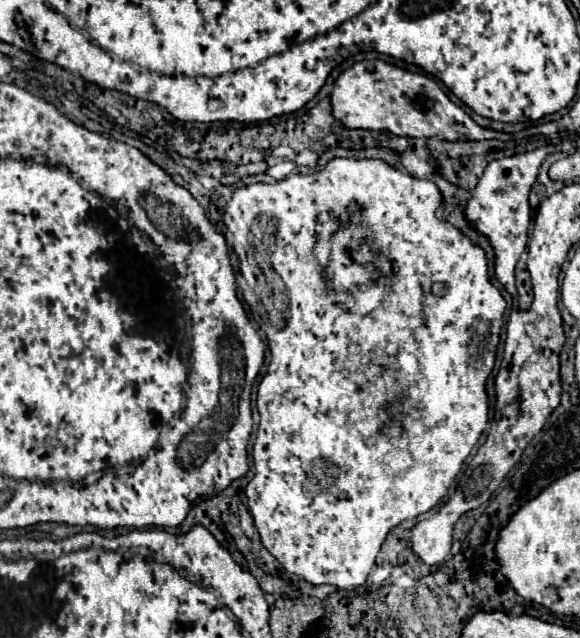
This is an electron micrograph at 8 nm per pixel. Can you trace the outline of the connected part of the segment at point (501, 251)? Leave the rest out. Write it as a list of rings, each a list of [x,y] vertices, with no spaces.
[[[547,146],[539,147],[532,152],[516,154],[510,158],[494,160],[486,166],[482,178],[478,180],[474,194],[464,206],[464,216],[468,224],[484,234],[494,250],[494,274],[498,282],[512,297],[517,297],[516,284],[514,284],[514,266],[521,254],[526,250],[528,243],[528,229],[531,226],[531,207],[528,206],[528,192],[534,184],[538,169],[548,154]]]

